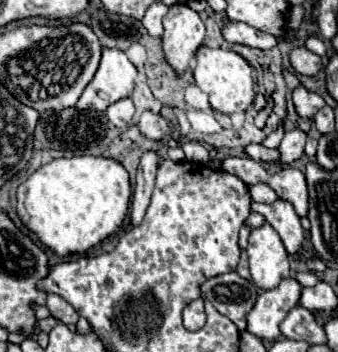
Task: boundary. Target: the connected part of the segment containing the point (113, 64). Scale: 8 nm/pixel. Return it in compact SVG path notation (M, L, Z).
M104 48L98 72L86 86L76 108L78 110L98 110L104 112L110 104L128 98L134 90L136 68L122 50Z

